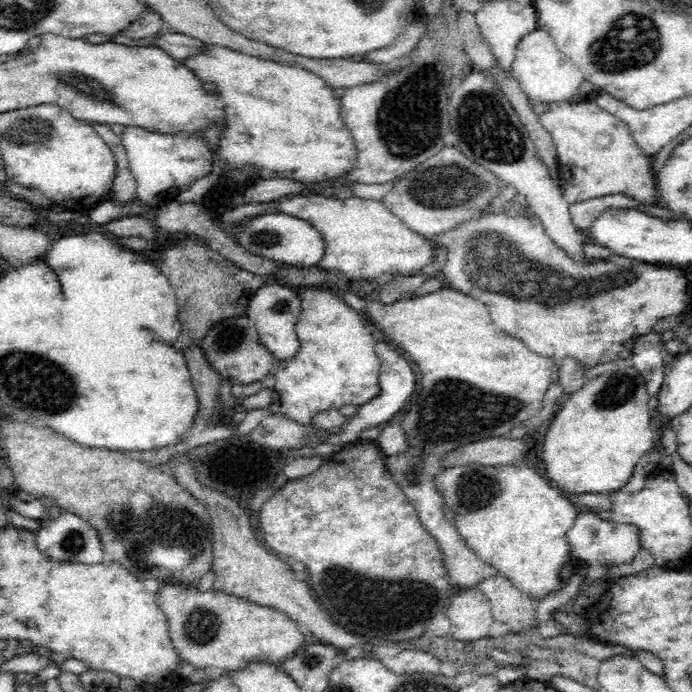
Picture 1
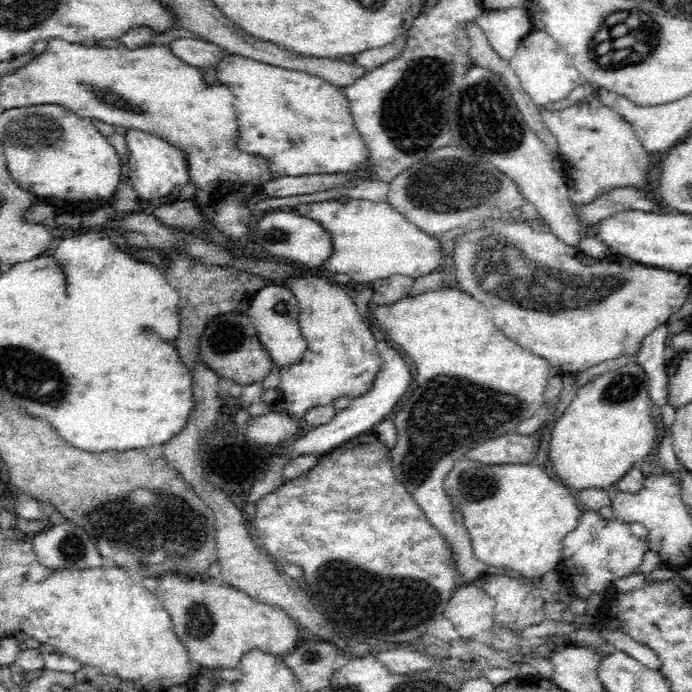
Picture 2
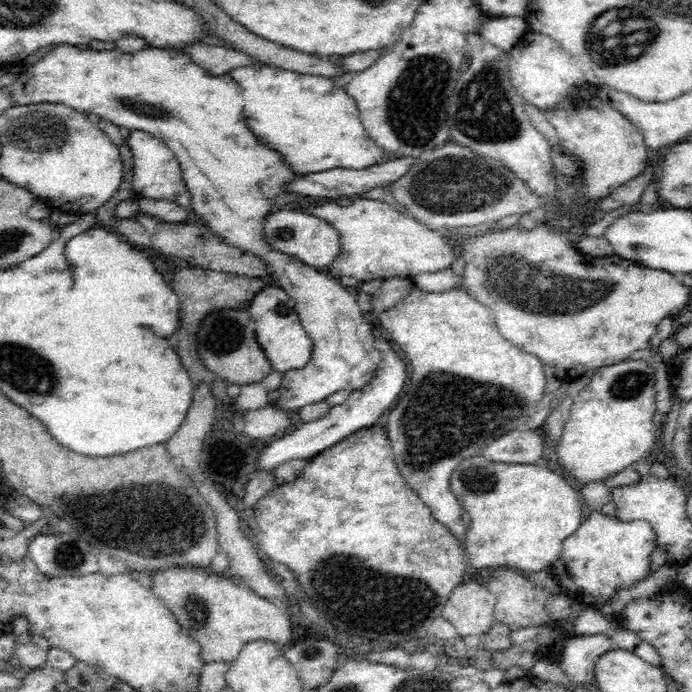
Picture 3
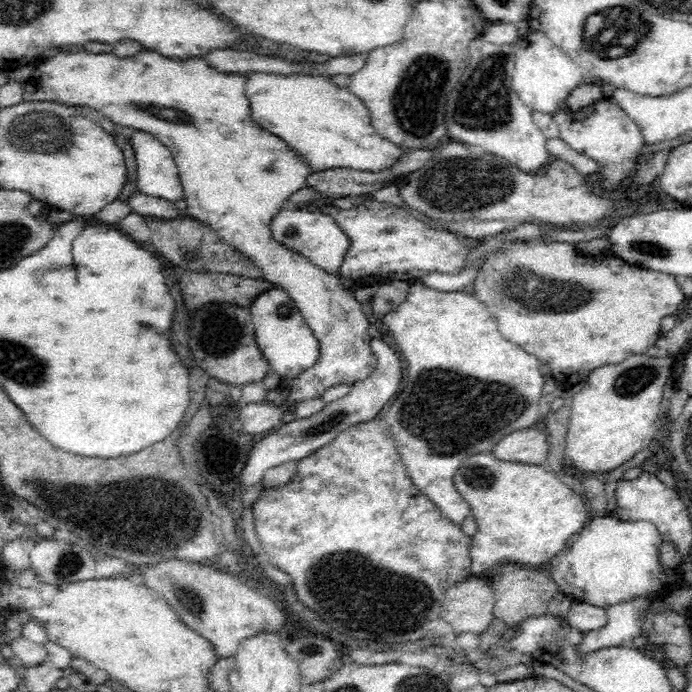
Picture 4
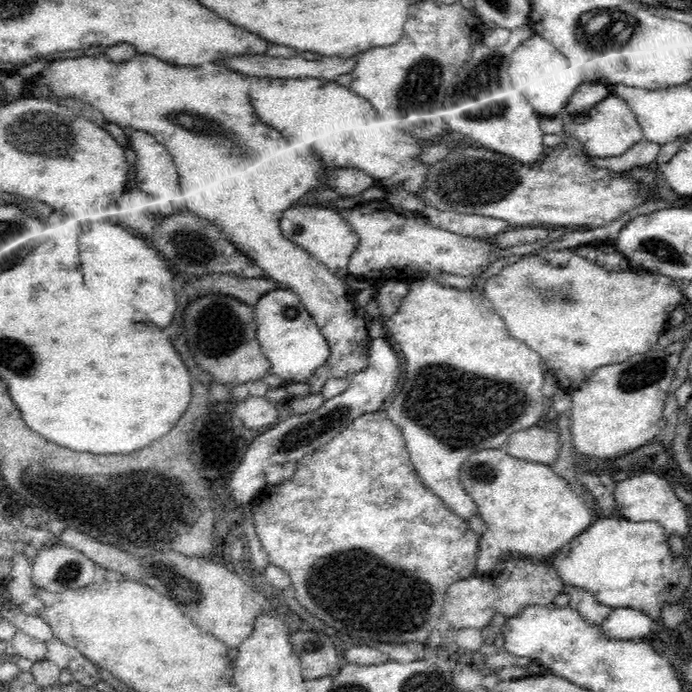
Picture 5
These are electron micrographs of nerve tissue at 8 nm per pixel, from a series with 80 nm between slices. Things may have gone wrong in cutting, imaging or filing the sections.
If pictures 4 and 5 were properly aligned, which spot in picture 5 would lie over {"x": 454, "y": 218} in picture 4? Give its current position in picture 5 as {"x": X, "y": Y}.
{"x": 457, "y": 217}

